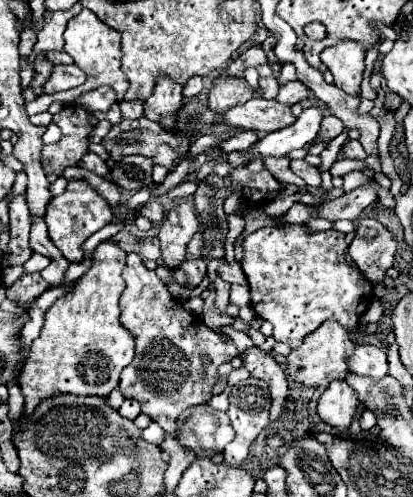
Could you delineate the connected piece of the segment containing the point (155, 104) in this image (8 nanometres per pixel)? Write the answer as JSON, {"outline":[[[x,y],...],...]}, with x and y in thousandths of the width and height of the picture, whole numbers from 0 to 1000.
{"outline":[[[397,149],[392,157],[378,157],[373,185],[349,205],[349,233],[387,245],[407,262],[426,262],[416,249],[421,249],[421,229],[441,209],[441,197],[446,197],[441,173],[431,165],[416,165],[416,157]]]}

